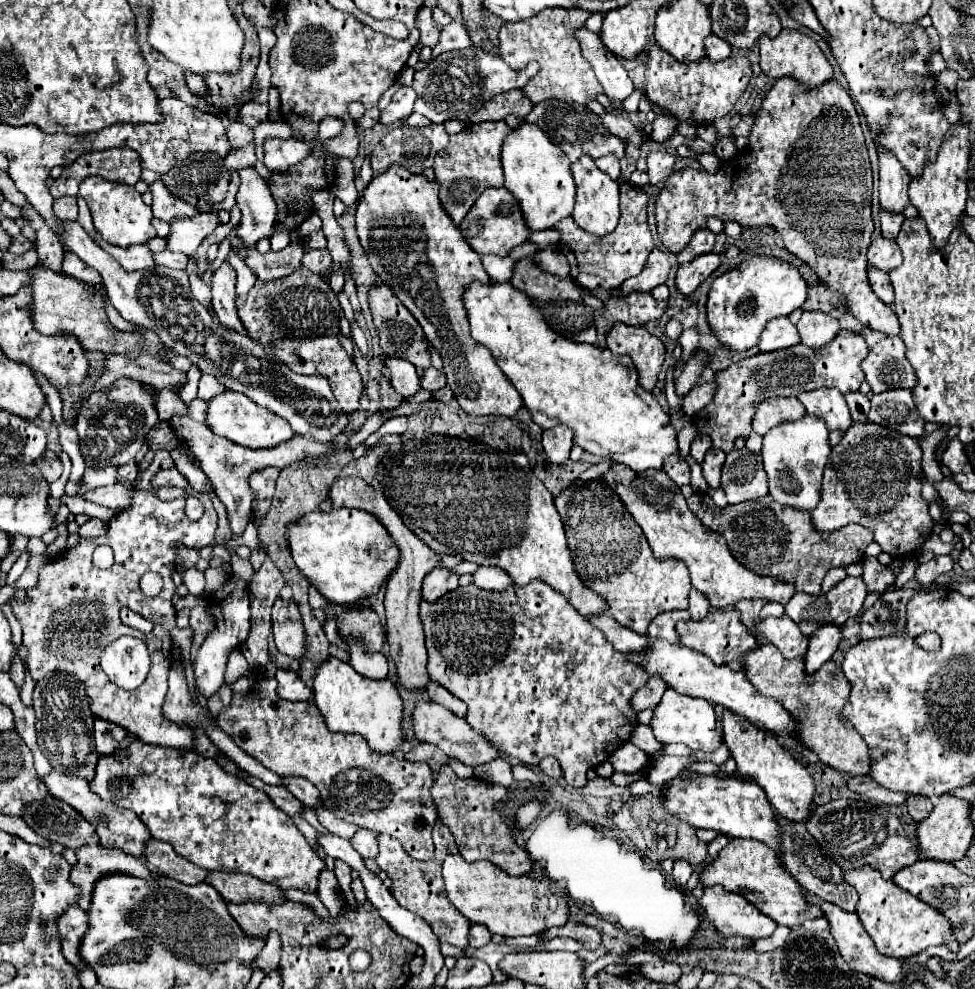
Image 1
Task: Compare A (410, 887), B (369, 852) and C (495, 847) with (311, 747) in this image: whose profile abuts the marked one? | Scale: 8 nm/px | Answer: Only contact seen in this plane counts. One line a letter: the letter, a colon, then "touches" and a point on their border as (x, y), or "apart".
A: touches (404, 848)
B: touches (369, 829)
C: touches (433, 797)

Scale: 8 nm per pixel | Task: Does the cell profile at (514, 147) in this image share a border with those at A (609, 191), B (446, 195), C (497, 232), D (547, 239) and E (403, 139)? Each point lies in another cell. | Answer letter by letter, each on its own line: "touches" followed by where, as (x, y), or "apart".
A: touches (575, 189)
B: touches (501, 159)
C: touches (520, 208)
D: touches (542, 229)
E: apart

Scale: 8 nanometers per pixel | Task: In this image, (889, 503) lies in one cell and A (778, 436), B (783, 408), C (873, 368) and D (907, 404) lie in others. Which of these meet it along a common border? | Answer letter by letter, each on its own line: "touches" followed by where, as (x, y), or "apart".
A: touches (821, 481)
B: apart
C: apart
D: touches (892, 428)

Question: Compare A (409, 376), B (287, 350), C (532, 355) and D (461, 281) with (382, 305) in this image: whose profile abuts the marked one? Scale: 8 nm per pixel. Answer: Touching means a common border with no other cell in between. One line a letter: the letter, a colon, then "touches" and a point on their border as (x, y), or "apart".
A: touches (403, 358)
B: apart
C: apart
D: touches (406, 309)

